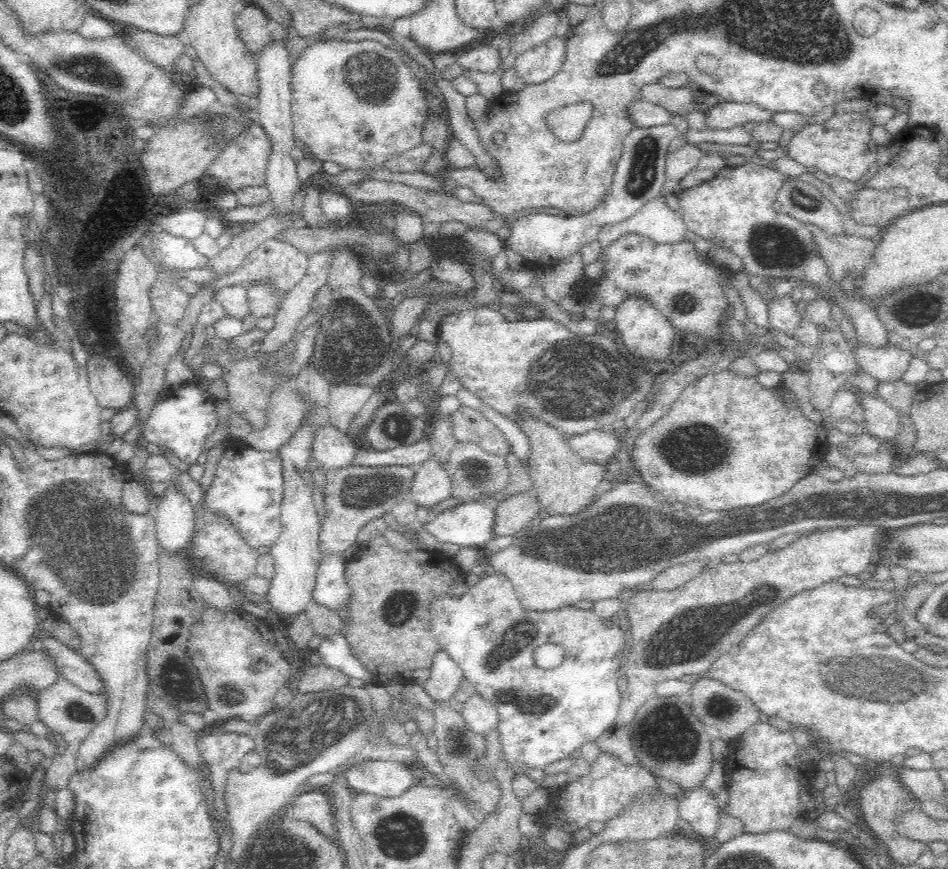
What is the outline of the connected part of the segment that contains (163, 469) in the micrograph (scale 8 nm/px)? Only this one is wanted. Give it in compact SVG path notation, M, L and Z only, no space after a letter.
M150 456L144 464L140 478L148 480L150 484L152 482L172 482L190 500L194 510L204 498L204 488L196 480L192 480L188 472L174 468L164 456Z

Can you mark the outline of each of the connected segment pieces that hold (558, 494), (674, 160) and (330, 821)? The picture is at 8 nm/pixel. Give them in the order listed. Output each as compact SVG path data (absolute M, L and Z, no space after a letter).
M524 418L524 422L518 422L520 430L530 438L532 452L528 458L528 474L534 480L534 496L542 504L542 508L548 508L548 514L544 516L566 516L574 518L576 514L582 514L598 500L598 484L606 478L606 468L600 468L596 464L582 462L574 454L570 454L570 448L564 440L564 434L558 434L552 426L546 426L544 422Z
M686 144L682 148L678 148L676 152L672 152L668 156L666 162L666 184L664 184L664 192L672 192L674 186L684 180L700 162L702 152L694 146L694 144Z
M310 792L302 796L294 796L292 800L292 816L294 820L308 822L316 830L320 830L328 838L336 838L336 828L334 828L334 812L328 802L328 794L320 792Z

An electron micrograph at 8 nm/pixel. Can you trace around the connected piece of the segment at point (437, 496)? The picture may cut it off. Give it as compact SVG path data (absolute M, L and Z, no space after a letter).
M428 458L422 466L416 468L410 500L418 504L418 508L430 510L432 506L448 500L452 496L452 478L446 468L438 466L432 458Z

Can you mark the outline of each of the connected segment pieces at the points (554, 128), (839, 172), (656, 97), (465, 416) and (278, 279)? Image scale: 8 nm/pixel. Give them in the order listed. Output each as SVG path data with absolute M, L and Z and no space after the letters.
M586 104L576 106L564 106L556 108L554 112L544 116L544 126L550 130L550 134L560 142L576 142L580 136L580 128L586 128L586 124L592 118L594 108Z
M840 114L832 116L824 124L808 124L794 134L786 148L786 156L808 166L822 178L846 178L858 182L870 166L878 160L878 144L872 140L872 128L876 124L868 114Z
M660 82L646 86L642 90L642 100L664 108L666 112L676 112L678 116L686 118L686 114L694 112L694 96L686 88L668 88Z
M460 406L458 412L450 414L450 422L456 442L470 442L490 458L506 460L512 456L512 446L504 438L502 430L492 424L478 408Z
M278 238L274 240L266 240L262 242L258 248L254 248L244 260L242 264L234 270L234 272L228 272L228 274L216 274L212 268L202 268L202 270L190 270L190 272L182 272L182 278L188 280L188 282L196 282L200 288L208 288L212 290L214 294L218 294L222 288L232 288L232 286L240 286L244 290L250 290L254 284L260 284L260 286L270 286L276 290L280 302L278 302L278 310L276 314L280 314L280 308L284 306L284 300L288 298L288 294L306 278L308 274L308 260L310 260L310 254L304 252L304 250L298 250L296 246L288 244L288 242L280 242Z

